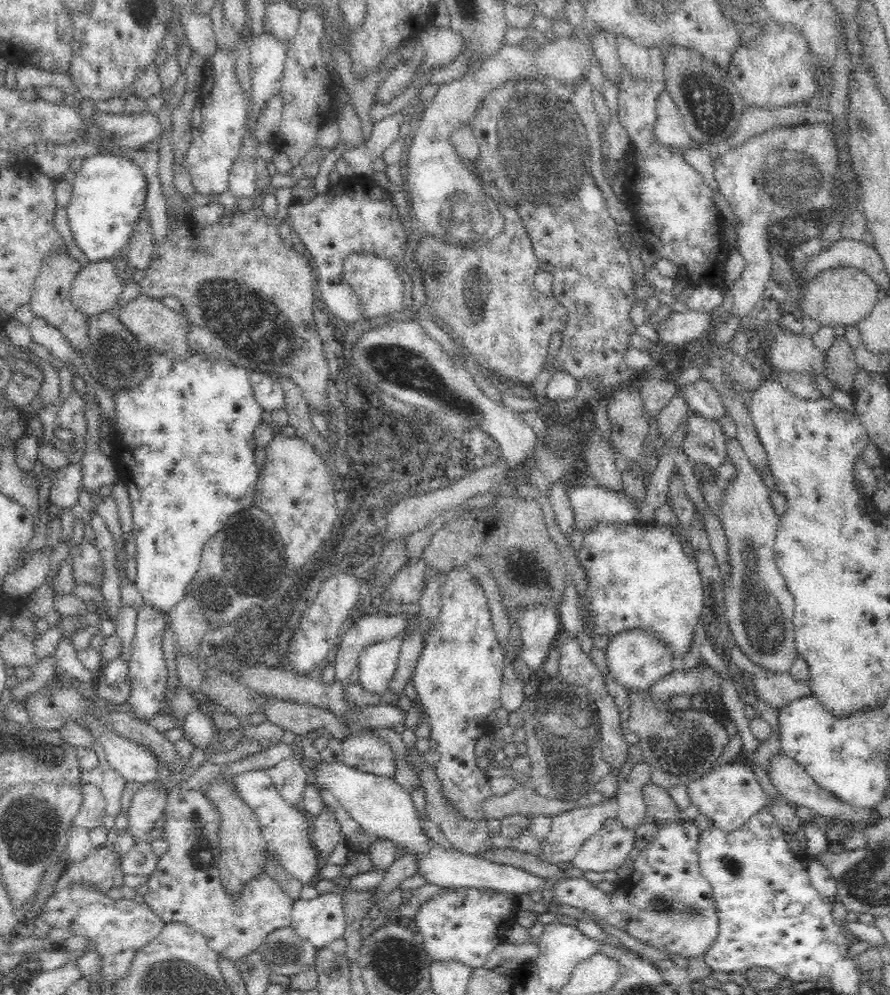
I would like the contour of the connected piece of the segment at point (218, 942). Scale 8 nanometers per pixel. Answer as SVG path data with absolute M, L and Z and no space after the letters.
M174 788L163 816L166 824L160 833L169 850L159 858L144 896L162 923L186 924L207 941L218 958L226 958L234 964L256 952L268 934L291 926L295 899L267 873L262 871L236 894L224 889L219 874L220 816L203 792L194 788L183 796Z

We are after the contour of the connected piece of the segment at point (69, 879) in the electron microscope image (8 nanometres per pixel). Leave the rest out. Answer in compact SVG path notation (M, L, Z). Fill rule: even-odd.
M105 844L99 848L94 847L84 862L67 865L65 883L92 887L104 894L112 888L121 888L124 885L121 860L113 846Z

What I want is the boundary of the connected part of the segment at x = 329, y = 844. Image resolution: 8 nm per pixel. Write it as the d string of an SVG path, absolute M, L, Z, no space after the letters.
M326 808L318 818L310 820L310 839L319 855L330 855L338 844L344 840L341 834L341 825L337 820L334 810Z

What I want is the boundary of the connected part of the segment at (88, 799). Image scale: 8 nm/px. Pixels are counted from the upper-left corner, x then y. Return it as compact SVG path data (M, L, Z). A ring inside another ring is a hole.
M82 784L82 803L78 815L73 819L72 827L82 827L91 831L102 826L106 818L106 804L100 788L94 784Z

